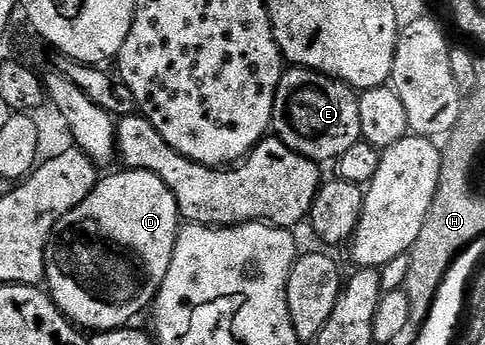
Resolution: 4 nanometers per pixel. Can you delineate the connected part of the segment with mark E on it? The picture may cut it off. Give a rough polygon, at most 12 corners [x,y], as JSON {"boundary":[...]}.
{"boundary":[[285,69],[271,133],[317,164],[362,141],[358,94]]}

